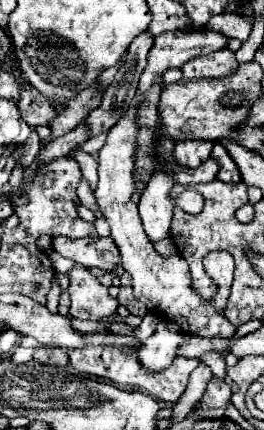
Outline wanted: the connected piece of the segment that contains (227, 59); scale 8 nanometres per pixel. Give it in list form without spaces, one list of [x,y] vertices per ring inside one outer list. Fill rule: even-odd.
[[[230,49],[214,51],[214,55],[190,59],[184,67],[184,79],[202,79],[202,77],[228,77],[238,69],[238,61]]]

